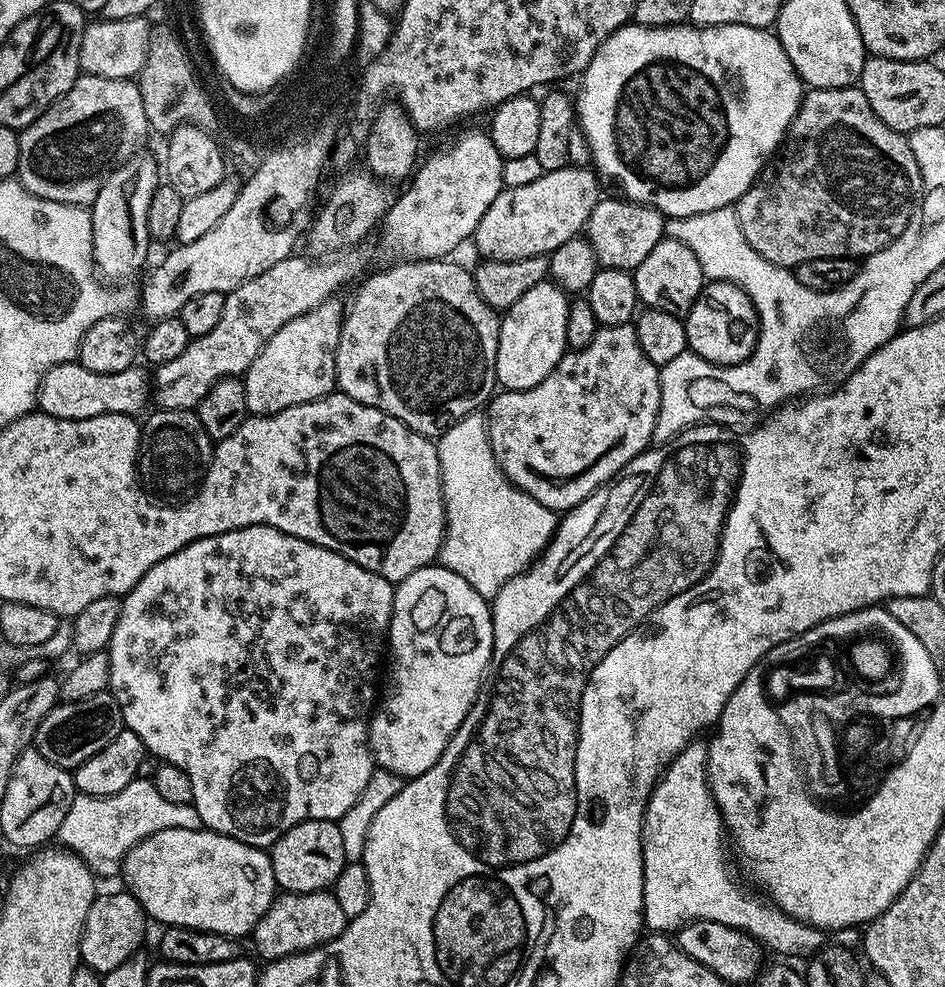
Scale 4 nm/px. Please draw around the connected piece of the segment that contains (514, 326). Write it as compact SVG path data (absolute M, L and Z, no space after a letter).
M545 278L538 286L530 286L514 306L503 313L500 321L498 354L496 355L496 378L505 389L525 392L527 388L538 386L554 366L564 357L568 348L566 342L566 322L570 305L569 293Z

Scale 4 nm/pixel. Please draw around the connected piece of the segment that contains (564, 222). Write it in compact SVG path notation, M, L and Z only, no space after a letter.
M567 166L543 172L526 186L505 188L492 197L490 210L482 214L482 222L476 227L474 241L479 255L494 260L517 260L550 254L562 242L570 242L570 238L585 231L594 206L602 199L599 179L591 167Z

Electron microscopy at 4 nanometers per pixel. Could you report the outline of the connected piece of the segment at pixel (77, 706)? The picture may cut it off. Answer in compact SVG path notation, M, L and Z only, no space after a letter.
M105 690L90 698L57 703L50 714L42 718L34 747L40 751L42 758L54 762L59 768L74 770L86 762L86 758L98 754L102 746L114 742L114 738L118 738L122 731L125 731L122 710L111 691Z

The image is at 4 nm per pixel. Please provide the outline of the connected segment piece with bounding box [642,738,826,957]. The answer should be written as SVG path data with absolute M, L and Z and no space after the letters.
M696 738L691 743L685 745L675 757L667 761L666 767L660 772L655 787L652 789L652 795L648 797L648 805L644 811L644 923L653 933L666 934L671 930L679 929L681 926L694 920L709 920L710 922L720 922L722 926L736 928L739 932L746 932L755 938L756 941L762 942L765 949L773 948L776 952L781 952L784 956L804 956L815 953L817 949L825 943L825 933L813 924L792 916L784 908L777 906L775 903L767 904L764 900L759 900L756 896L744 892L742 885L736 881L736 876L732 873L732 868L728 865L728 852L724 849L724 832L726 836L726 825L723 816L720 815L720 807L716 805L716 800L712 796L712 788L708 785L708 744L702 739Z

